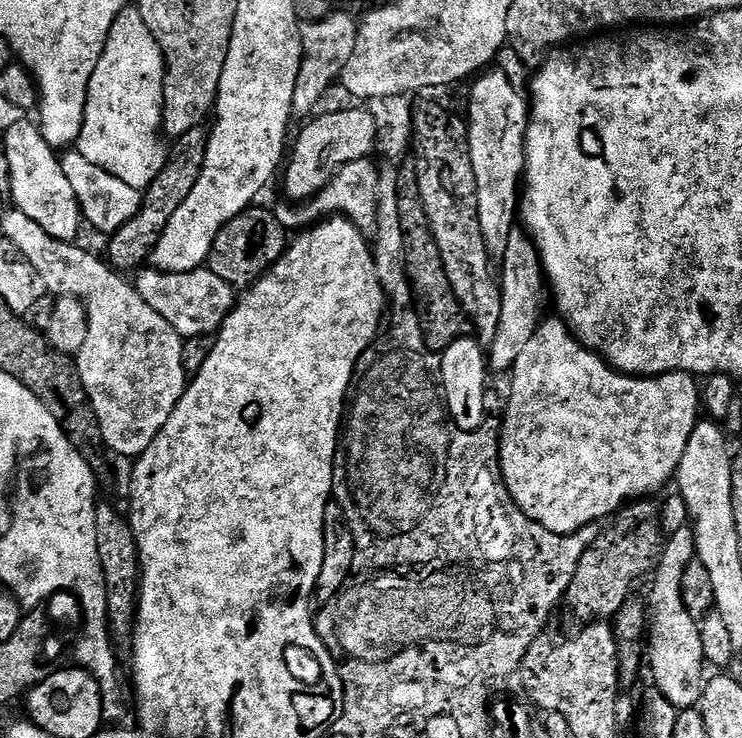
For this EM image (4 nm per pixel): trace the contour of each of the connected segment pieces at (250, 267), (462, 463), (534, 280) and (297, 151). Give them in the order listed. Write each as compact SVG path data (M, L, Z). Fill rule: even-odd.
M260 207L248 208L226 222L226 226L222 226L214 238L214 246L208 255L206 267L236 290L244 290L255 284L268 269L276 265L290 243L289 233L278 222L275 211L268 209L267 212Z
M411 307L398 309L394 318L395 322L389 323L383 333L383 336L385 335L384 349L377 356L369 355L366 362L356 365L358 379L355 381L354 395L347 405L346 415L342 421L340 442L336 445L332 495L336 504L342 508L342 514L353 534L356 553L352 572L360 572L364 564L372 564L372 568L380 568L380 572L384 572L384 568L392 572L396 564L428 564L428 560L440 560L440 556L444 556L444 560L460 560L460 556L472 556L472 560L476 560L476 556L480 556L480 560L516 560L516 588L520 588L520 584L552 584L552 601L559 605L563 601L564 592L570 586L570 582L574 582L574 570L578 570L578 562L582 562L582 554L586 554L588 547L598 539L601 529L596 524L588 524L582 530L572 532L568 536L559 536L546 530L546 526L538 526L538 522L526 518L526 514L522 514L522 510L516 508L500 475L501 419L492 416L492 432L483 430L463 432L452 423L446 415L446 405L442 395L440 356L433 352L424 341L424 331L421 329L416 332L420 320L418 318L412 320L415 315ZM399 324L412 324L412 336L398 336Z
M514 230L506 242L506 254L498 268L500 293L502 294L502 322L498 326L498 334L486 348L488 367L493 373L511 373L516 359L522 354L526 342L534 338L540 321L545 315L544 292L546 296L546 277L544 264L540 260L540 252L527 231Z
M352 107L356 108L344 108L341 112L328 112L325 116L317 115L305 123L309 124L301 130L296 145L293 148L291 145L290 155L287 157L286 167L282 172L284 192L288 195L285 197L289 201L311 200L336 177L341 168L355 160L369 159L373 155L377 147L374 118L369 114L367 107Z

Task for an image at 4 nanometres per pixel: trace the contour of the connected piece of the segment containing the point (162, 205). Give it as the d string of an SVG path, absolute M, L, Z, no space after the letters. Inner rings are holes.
M203 127L195 128L175 137L173 144L176 145L171 145L166 166L144 192L144 201L138 214L134 214L134 218L130 218L130 222L126 222L126 226L122 226L122 230L113 232L107 237L107 263L121 274L129 274L128 272L132 271L135 273L151 261L154 246L158 246L158 238L162 238L162 230L166 230L170 218L174 218L178 206L182 206L182 202L186 202L190 190L194 190L194 186L198 182L206 158L208 132Z

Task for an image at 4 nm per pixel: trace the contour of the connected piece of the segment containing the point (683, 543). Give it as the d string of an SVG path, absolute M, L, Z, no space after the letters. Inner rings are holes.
M688 525L680 530L672 532L665 541L663 554L654 569L652 579L654 582L650 590L650 629L648 643L652 648L650 652L650 666L652 668L653 685L659 689L666 698L673 703L678 710L695 708L699 705L701 694L704 692L704 668L706 661L703 655L702 638L699 621L686 609L684 587L682 586L683 575L686 568L696 557L696 534L695 529Z

